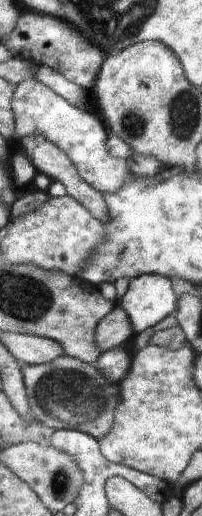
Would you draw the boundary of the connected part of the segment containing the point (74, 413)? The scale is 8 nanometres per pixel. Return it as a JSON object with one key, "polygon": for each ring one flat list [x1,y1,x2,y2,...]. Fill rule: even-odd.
{"polygon":[[61,355,48,363,38,365,20,364,20,371,24,378,32,414,37,421,43,422,53,430,71,429,87,433,97,442,114,426,114,414,120,403,120,386,119,383,112,383,107,380,107,377,103,376,103,373,94,365,67,355]]}

